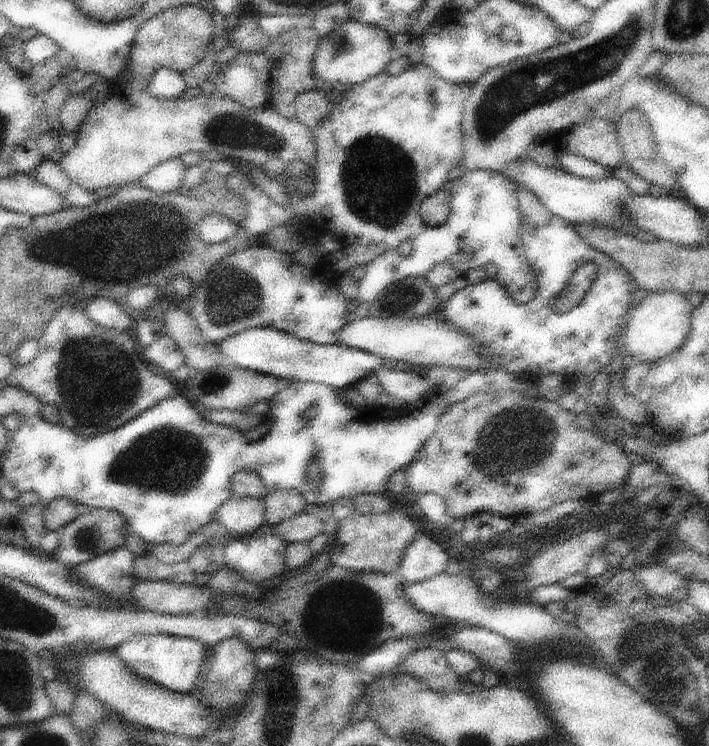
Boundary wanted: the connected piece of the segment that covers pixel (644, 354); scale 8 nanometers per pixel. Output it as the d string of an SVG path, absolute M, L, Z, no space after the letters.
M650 292L634 305L622 332L623 353L630 354L636 361L653 363L680 350L693 325L689 296L676 292Z

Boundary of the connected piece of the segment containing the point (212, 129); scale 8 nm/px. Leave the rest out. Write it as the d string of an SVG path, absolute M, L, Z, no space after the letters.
M196 5L166 9L142 24L130 53L130 62L126 64L128 68L126 68L124 80L120 78L116 82L108 80L110 94L104 96L98 106L90 108L90 114L84 118L78 130L76 146L65 153L60 161L71 182L90 192L110 186L122 187L124 184L141 181L152 168L192 150L198 154L216 151L222 156L227 156L228 160L250 166L264 166L272 159L288 160L288 162L298 159L315 168L316 150L318 150L316 136L298 119L290 120L273 108L266 108L266 110L246 108L229 96L220 94L218 90L210 95L202 94L191 99L184 99L182 96L164 99L151 95L149 86L155 72L163 67L180 74L186 72L210 56L213 41L211 14L205 8Z

